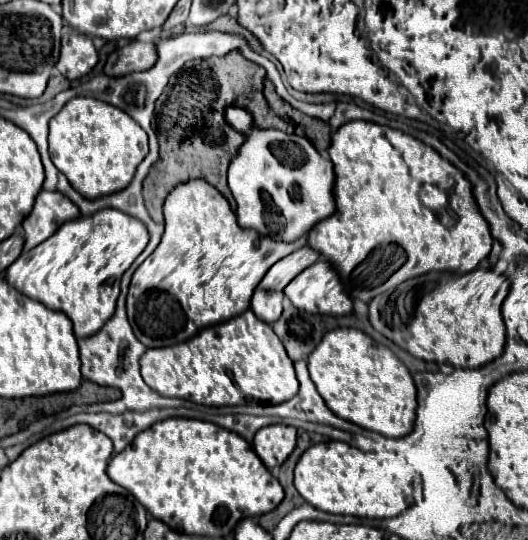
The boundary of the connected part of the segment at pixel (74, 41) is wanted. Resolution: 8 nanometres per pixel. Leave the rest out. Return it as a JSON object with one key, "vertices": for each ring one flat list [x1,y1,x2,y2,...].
{"vertices":[[78,32,66,34,62,38,62,50,58,60,58,70,68,80,78,80,86,76,98,64,98,52,92,44,92,38,82,36]]}

